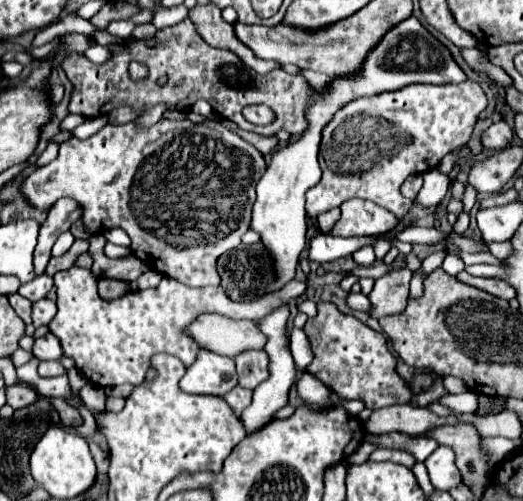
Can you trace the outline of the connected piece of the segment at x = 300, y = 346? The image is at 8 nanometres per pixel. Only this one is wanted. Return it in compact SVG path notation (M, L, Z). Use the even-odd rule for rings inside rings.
M297 327L291 329L291 353L293 353L297 367L301 371L305 371L305 367L313 359L313 353L311 353L311 347L309 347L309 341L307 341L303 329L297 329Z

